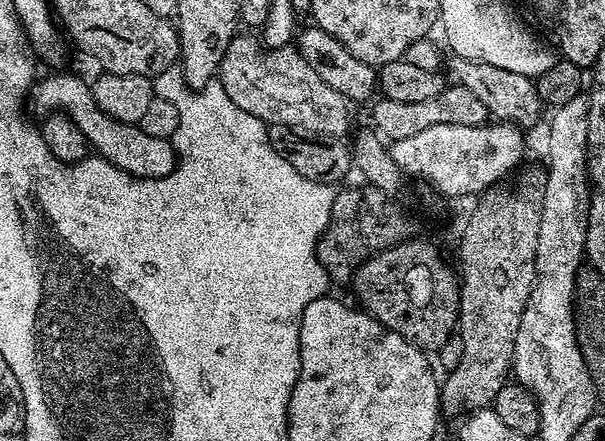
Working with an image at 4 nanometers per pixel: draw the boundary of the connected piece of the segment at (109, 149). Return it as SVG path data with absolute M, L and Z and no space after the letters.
M53 74L36 83L31 91L31 106L48 116L54 112L66 114L79 126L86 142L100 157L127 172L132 178L162 178L177 167L177 147L169 138L156 138L143 132L140 125L121 122L98 108L93 99L93 87L73 74Z

